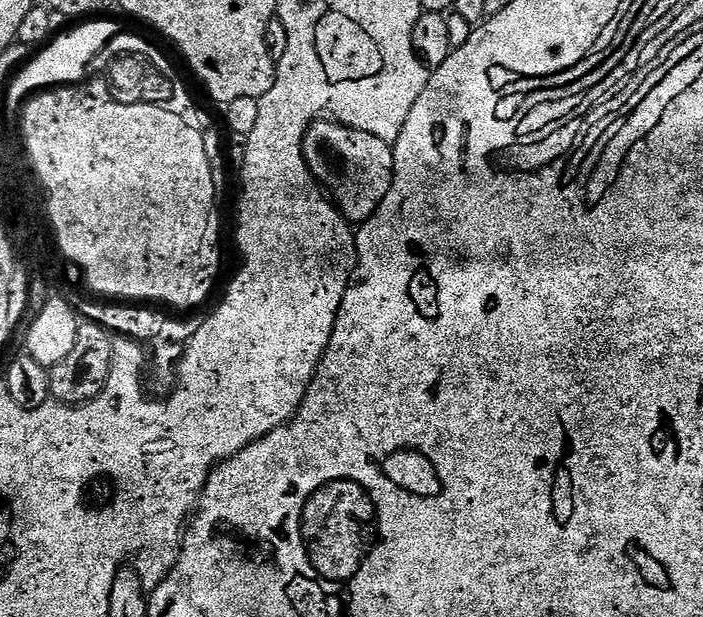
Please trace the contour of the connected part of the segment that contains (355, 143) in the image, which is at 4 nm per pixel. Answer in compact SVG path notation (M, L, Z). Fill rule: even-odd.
M321 118L314 121L304 135L304 157L310 170L330 193L338 211L356 226L371 218L378 210L382 198L386 198L386 194L390 190L394 178L394 154L392 150L393 145L389 141L378 138L374 134L366 134L362 130L348 128L345 124L339 124L337 120L331 118Z

